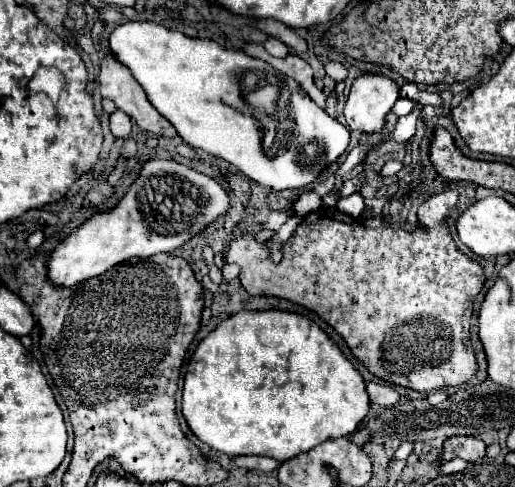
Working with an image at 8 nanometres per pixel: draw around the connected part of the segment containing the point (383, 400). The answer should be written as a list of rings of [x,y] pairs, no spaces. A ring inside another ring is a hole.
[[[367,383],[367,393],[369,393],[371,403],[377,403],[377,405],[389,407],[399,401],[399,393],[395,393],[391,387],[381,385],[381,383]]]

